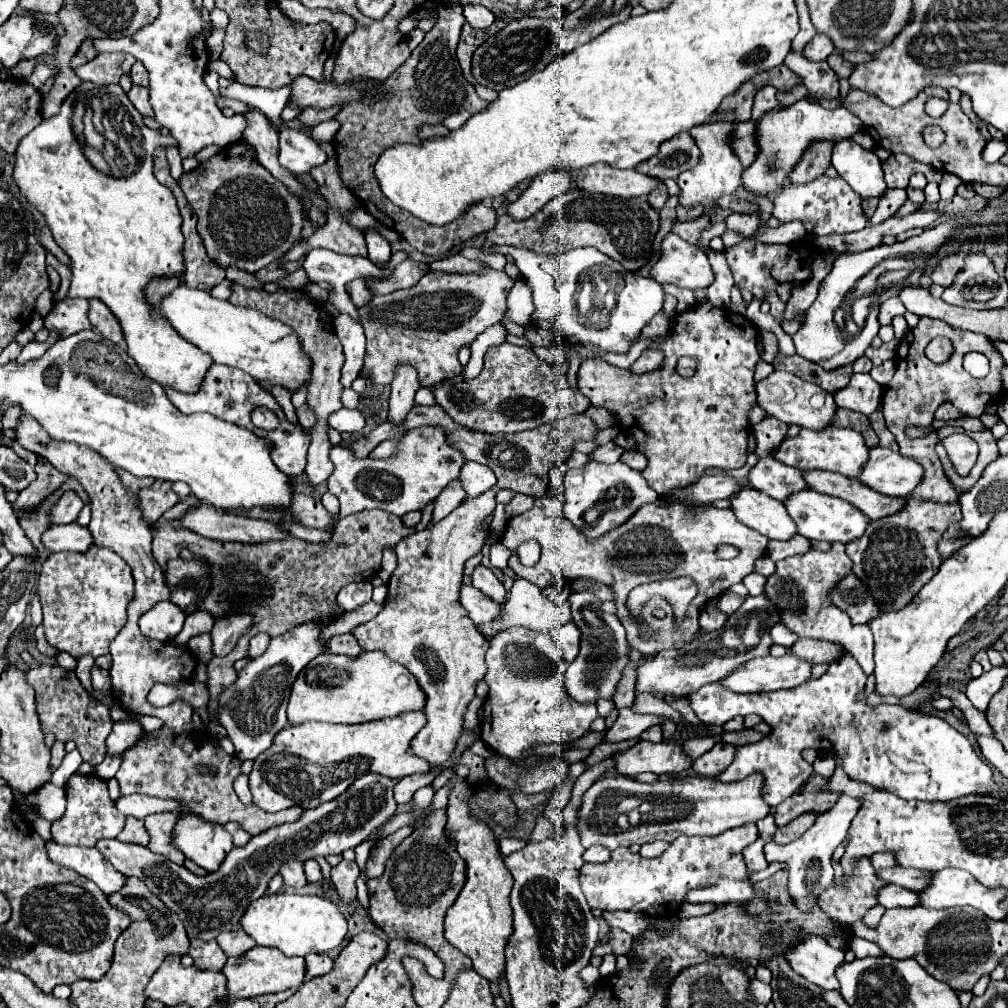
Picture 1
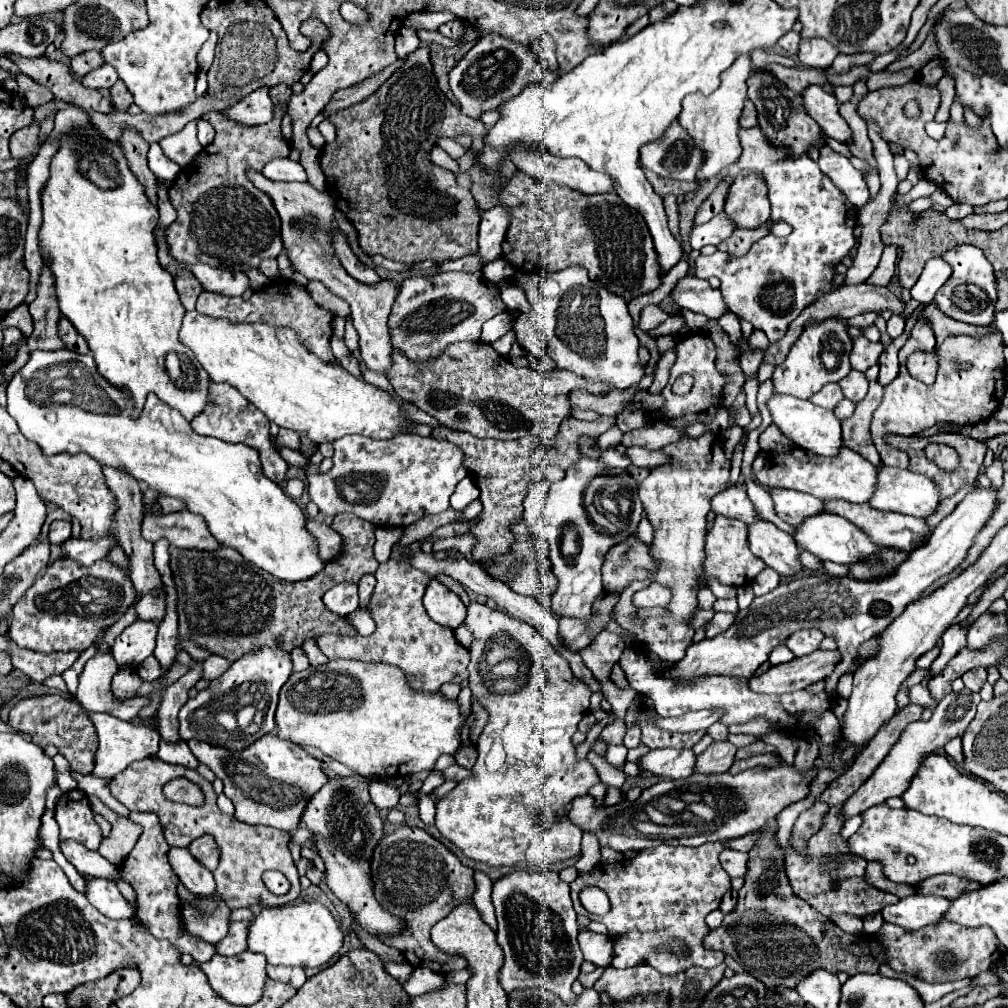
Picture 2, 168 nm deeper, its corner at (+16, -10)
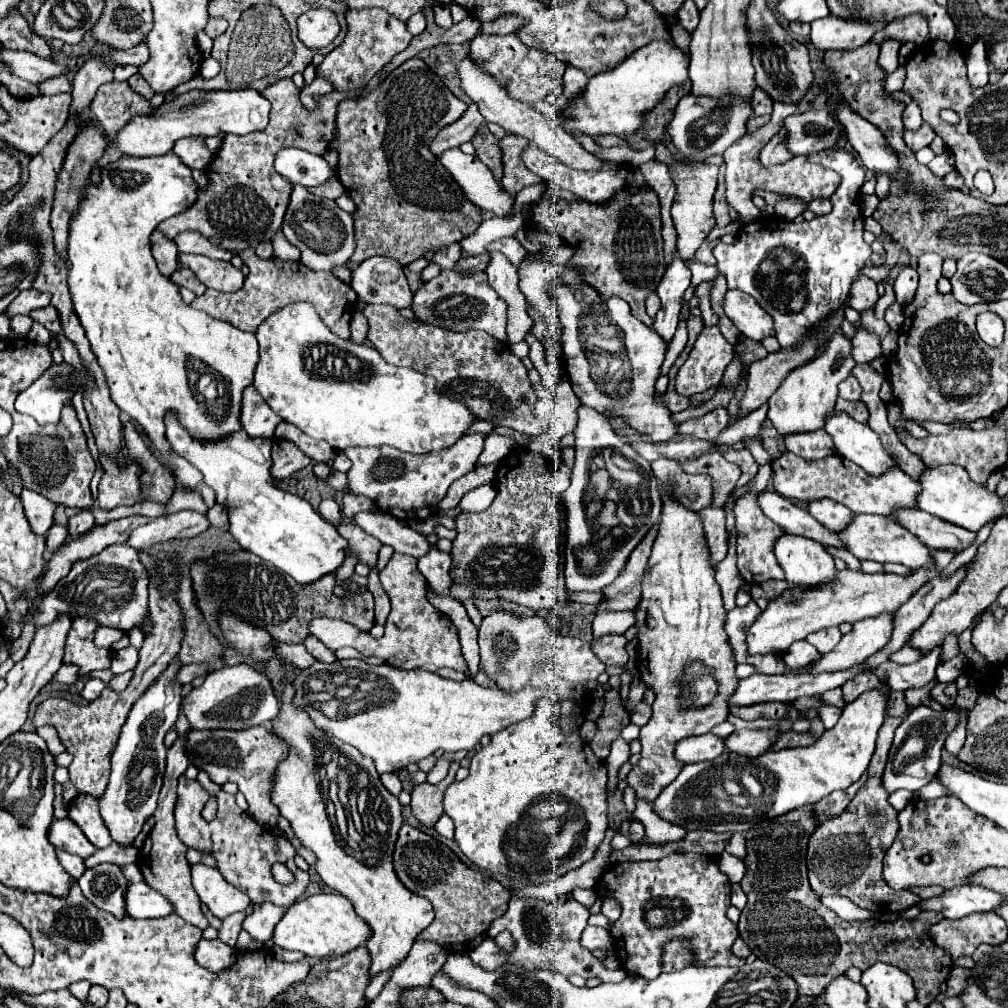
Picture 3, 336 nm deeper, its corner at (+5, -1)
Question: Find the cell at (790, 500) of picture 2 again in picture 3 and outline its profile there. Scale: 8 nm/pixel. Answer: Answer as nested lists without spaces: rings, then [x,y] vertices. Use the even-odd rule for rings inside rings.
[[[825,497],[823,499],[815,499],[815,501],[807,501],[805,509],[807,509],[807,513],[811,517],[819,519],[819,523],[823,527],[827,527],[829,531],[843,529],[853,517],[853,513],[847,511],[847,507],[843,507],[841,503],[837,503],[833,499],[825,499]]]

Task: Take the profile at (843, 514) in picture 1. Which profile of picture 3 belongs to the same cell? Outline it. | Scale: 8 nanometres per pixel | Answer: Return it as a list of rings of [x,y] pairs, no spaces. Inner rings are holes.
[[[859,513],[853,515],[853,519],[849,521],[849,525],[841,531],[837,531],[839,539],[843,541],[843,545],[857,557],[857,559],[871,559],[871,561],[891,561],[891,563],[903,563],[909,569],[917,569],[917,567],[925,567],[931,563],[929,559],[929,549],[915,537],[911,535],[907,529],[903,529],[899,523],[895,523],[889,517],[881,517],[881,515],[867,515],[867,513]]]

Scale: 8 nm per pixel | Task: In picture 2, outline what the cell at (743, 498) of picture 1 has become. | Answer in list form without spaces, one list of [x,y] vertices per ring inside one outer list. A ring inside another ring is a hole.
[[[758,520],[748,526],[748,540],[750,550],[764,560],[764,564],[780,574],[780,578],[790,578],[796,572],[802,570],[800,564],[800,548],[796,546],[796,540],[778,530],[768,520]]]

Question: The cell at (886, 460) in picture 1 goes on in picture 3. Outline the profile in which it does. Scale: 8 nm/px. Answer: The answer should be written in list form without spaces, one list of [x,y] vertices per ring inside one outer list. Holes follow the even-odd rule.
[[[937,465],[927,467],[919,475],[921,491],[915,497],[915,503],[921,511],[927,511],[939,519],[945,519],[949,523],[955,523],[969,531],[979,531],[987,521],[993,517],[1003,515],[1003,499],[997,493],[985,491],[981,485],[973,483],[967,475],[967,471],[959,465]]]

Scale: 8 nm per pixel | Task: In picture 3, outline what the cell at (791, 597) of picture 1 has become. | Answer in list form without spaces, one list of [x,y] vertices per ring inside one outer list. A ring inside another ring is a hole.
[[[829,627],[829,629],[821,629],[807,635],[805,641],[811,643],[819,653],[825,653],[825,651],[831,651],[835,643],[839,643],[839,639],[841,639],[841,631],[837,627]]]

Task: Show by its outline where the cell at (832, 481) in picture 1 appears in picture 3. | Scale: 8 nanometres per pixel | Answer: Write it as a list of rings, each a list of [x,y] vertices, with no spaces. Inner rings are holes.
[[[901,509],[893,513],[895,521],[903,525],[907,531],[917,535],[929,549],[953,549],[963,551],[975,539],[973,531],[967,531],[959,525],[947,523],[943,519],[935,519],[919,509]]]

